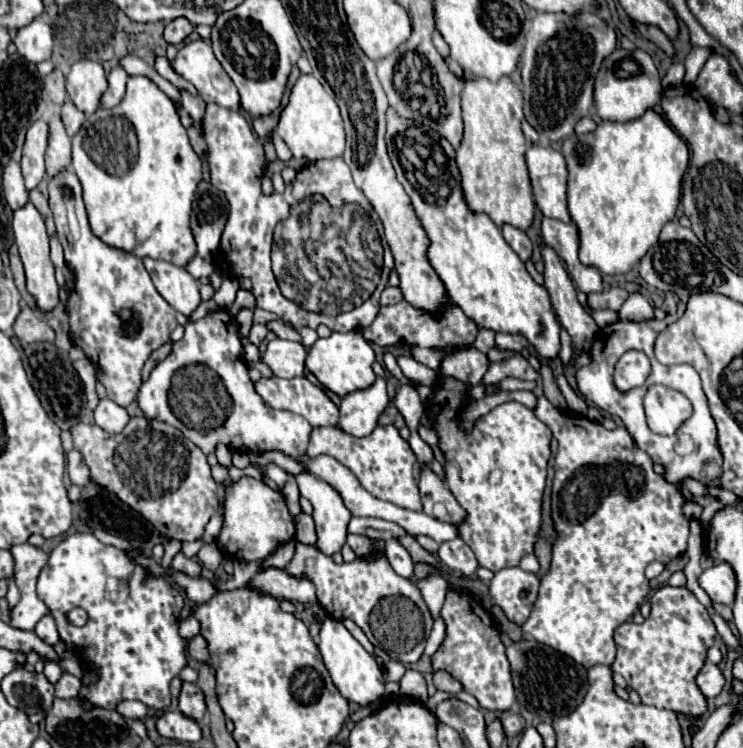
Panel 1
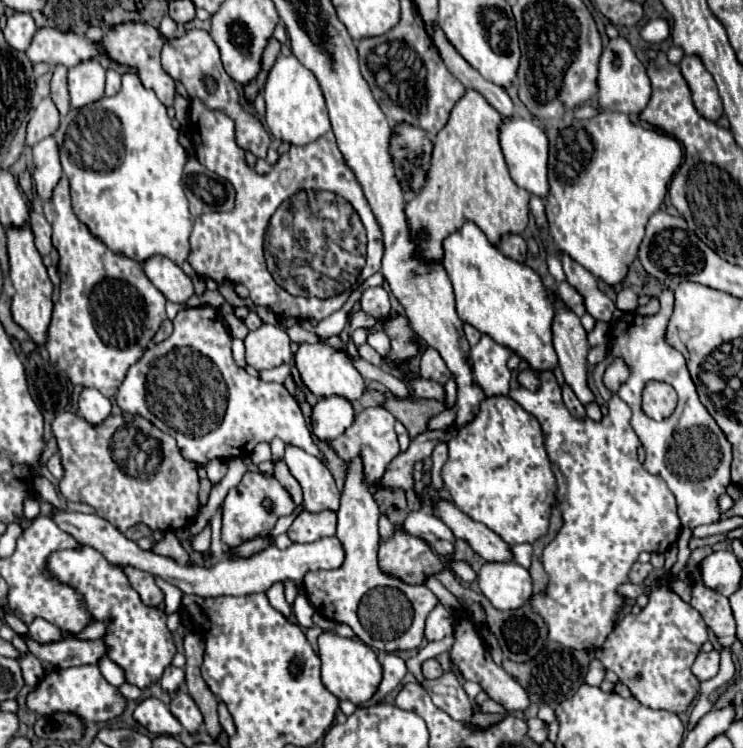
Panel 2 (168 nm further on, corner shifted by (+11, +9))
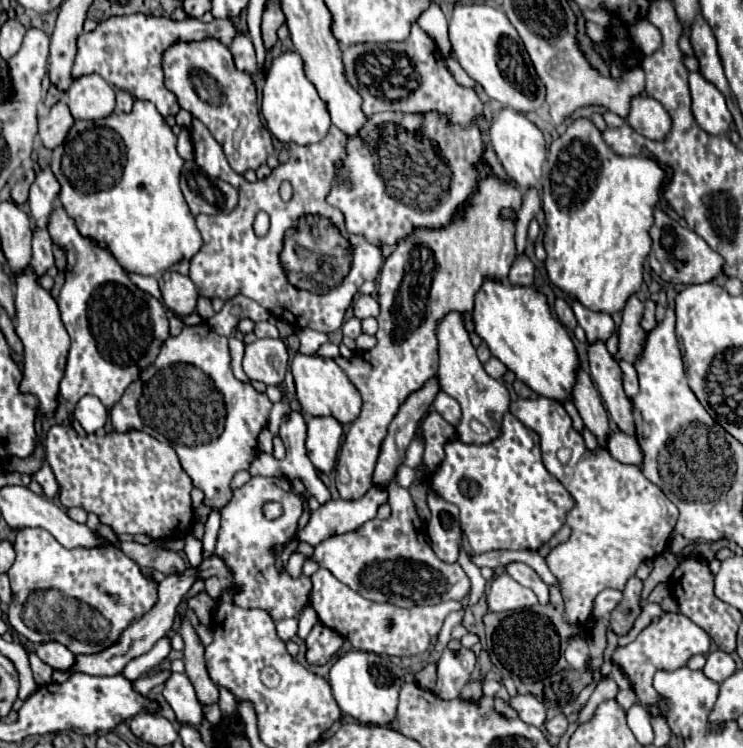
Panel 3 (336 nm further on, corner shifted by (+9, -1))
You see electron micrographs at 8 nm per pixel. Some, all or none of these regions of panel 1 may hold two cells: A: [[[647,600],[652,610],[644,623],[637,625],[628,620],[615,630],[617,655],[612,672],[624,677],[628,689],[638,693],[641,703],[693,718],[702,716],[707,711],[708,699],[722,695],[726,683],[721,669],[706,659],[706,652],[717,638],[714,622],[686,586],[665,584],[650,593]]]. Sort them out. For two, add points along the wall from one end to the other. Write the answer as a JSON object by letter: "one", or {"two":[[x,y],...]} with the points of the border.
{"A":{"two":[[706,661],[694,677],[694,682],[707,699]]}}

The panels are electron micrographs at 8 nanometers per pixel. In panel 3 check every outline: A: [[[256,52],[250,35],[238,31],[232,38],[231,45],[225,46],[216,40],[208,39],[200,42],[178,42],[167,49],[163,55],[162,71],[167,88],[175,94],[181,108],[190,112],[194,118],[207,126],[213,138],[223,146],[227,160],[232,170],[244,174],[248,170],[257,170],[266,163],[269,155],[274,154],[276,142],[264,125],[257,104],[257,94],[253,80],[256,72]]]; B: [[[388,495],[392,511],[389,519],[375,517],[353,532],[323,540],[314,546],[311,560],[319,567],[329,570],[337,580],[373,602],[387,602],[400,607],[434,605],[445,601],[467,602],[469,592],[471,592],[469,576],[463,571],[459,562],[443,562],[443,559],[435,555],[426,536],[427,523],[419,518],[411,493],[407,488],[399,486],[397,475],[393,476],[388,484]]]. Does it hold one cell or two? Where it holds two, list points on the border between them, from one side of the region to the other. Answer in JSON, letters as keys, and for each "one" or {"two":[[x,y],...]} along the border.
{"A":{"two":[[229,47],[228,50],[234,67],[239,72],[247,72],[252,75]]},"B":"one"}

